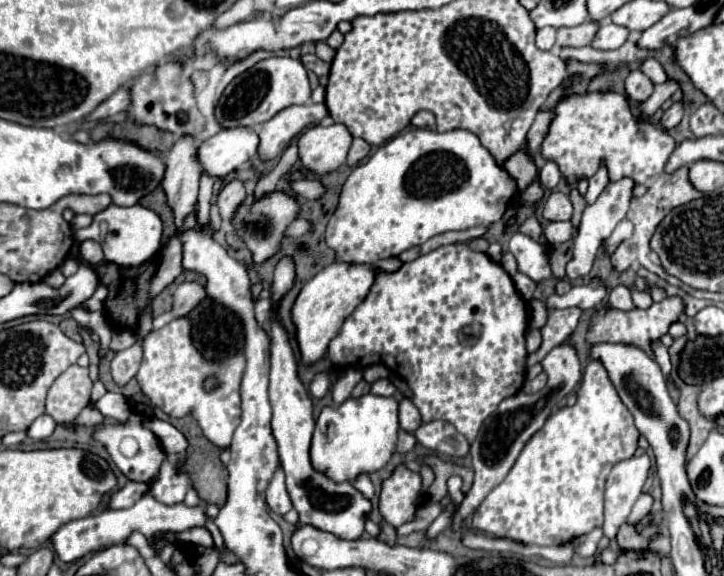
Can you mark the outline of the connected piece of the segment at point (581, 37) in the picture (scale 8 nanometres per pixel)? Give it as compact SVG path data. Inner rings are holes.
M588 19L584 21L582 25L576 25L576 27L562 27L558 29L558 37L556 37L556 43L560 47L584 47L584 45L590 45L596 31L598 31L598 23Z

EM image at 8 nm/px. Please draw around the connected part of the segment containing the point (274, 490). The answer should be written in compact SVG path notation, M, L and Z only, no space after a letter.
M282 467L276 469L268 489L266 489L266 503L270 505L270 509L278 515L284 515L292 509L292 503L290 503L290 497L288 497L288 491L286 491L286 485L284 485L284 471Z

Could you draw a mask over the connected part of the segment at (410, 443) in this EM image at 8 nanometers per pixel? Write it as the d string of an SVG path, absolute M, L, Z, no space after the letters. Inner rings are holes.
M406 431L398 433L398 443L396 443L398 453L408 453L414 445L416 445L416 439L414 439L412 433L406 433Z

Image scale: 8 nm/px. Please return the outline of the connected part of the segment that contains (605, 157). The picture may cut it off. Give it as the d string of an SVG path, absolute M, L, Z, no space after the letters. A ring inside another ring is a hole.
M614 91L568 95L554 107L554 113L556 117L542 143L542 157L556 161L570 185L580 177L592 177L600 163L608 167L610 181L630 177L636 183L644 183L664 173L666 161L676 147L664 129L636 119L626 97Z

